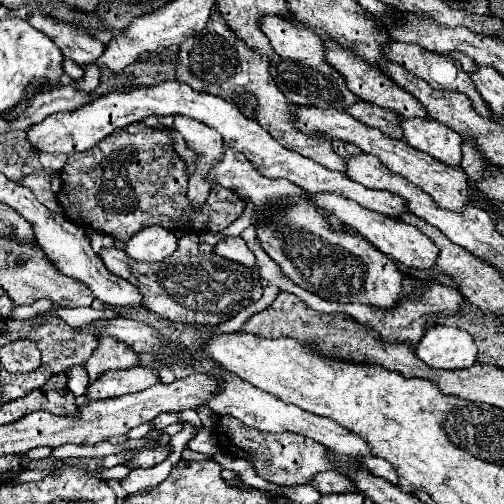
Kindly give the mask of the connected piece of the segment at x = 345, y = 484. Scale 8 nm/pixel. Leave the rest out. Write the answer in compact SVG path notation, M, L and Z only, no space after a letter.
M329 470L329 472L323 472L319 476L313 478L313 484L311 484L315 490L319 490L321 496L325 494L349 494L349 492L359 492L355 488L355 484L351 480L347 480L347 476L343 476L341 472L337 470Z

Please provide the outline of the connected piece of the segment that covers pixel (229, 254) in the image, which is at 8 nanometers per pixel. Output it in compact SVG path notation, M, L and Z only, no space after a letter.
M225 238L215 246L215 252L223 258L241 262L245 266L255 266L255 256L253 252L245 246L245 242L241 238Z

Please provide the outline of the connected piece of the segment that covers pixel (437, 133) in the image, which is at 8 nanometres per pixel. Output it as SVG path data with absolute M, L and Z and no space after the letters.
M411 118L401 124L403 136L409 146L433 156L435 160L459 168L463 138L449 126L433 118Z

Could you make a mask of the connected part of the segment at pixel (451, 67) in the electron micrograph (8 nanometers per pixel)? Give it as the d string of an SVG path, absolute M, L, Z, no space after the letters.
M393 42L389 44L389 48L385 48L385 56L389 56L389 60L395 60L395 64L401 64L403 68L407 68L409 72L413 72L415 76L423 78L425 82L429 82L433 88L437 90L455 90L455 92L463 92L471 98L473 102L473 108L481 114L481 116L487 116L491 120L497 120L497 116L493 116L487 108L487 104L483 102L481 94L477 92L473 80L469 80L469 74L461 68L461 62L447 56L447 54L437 54L437 52L429 52L417 44L403 44L403 42Z

